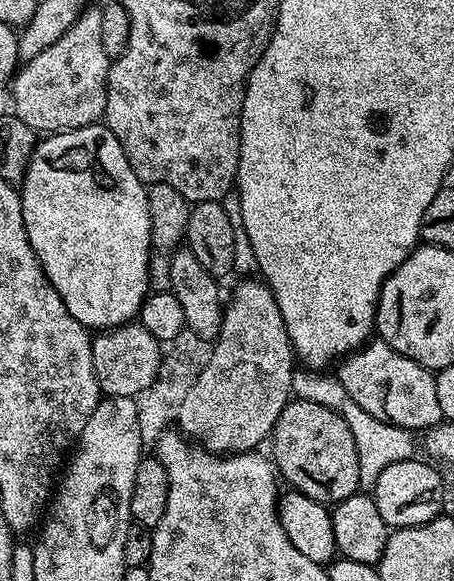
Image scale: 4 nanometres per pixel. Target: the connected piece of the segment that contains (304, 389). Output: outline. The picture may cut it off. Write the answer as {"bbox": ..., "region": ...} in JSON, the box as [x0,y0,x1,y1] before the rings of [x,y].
{"bbox":[291,368,415,490],"region":[[[306,368],[295,369],[292,373],[291,388],[293,395],[311,403],[320,403],[331,411],[338,412],[349,425],[353,433],[354,446],[358,451],[359,480],[361,487],[366,490],[373,489],[382,474],[383,469],[392,463],[398,463],[415,455],[413,435],[394,425],[392,422],[380,421],[370,412],[365,412],[353,399],[349,392],[343,388],[339,379],[333,375],[326,376],[322,372],[313,372]]]}

